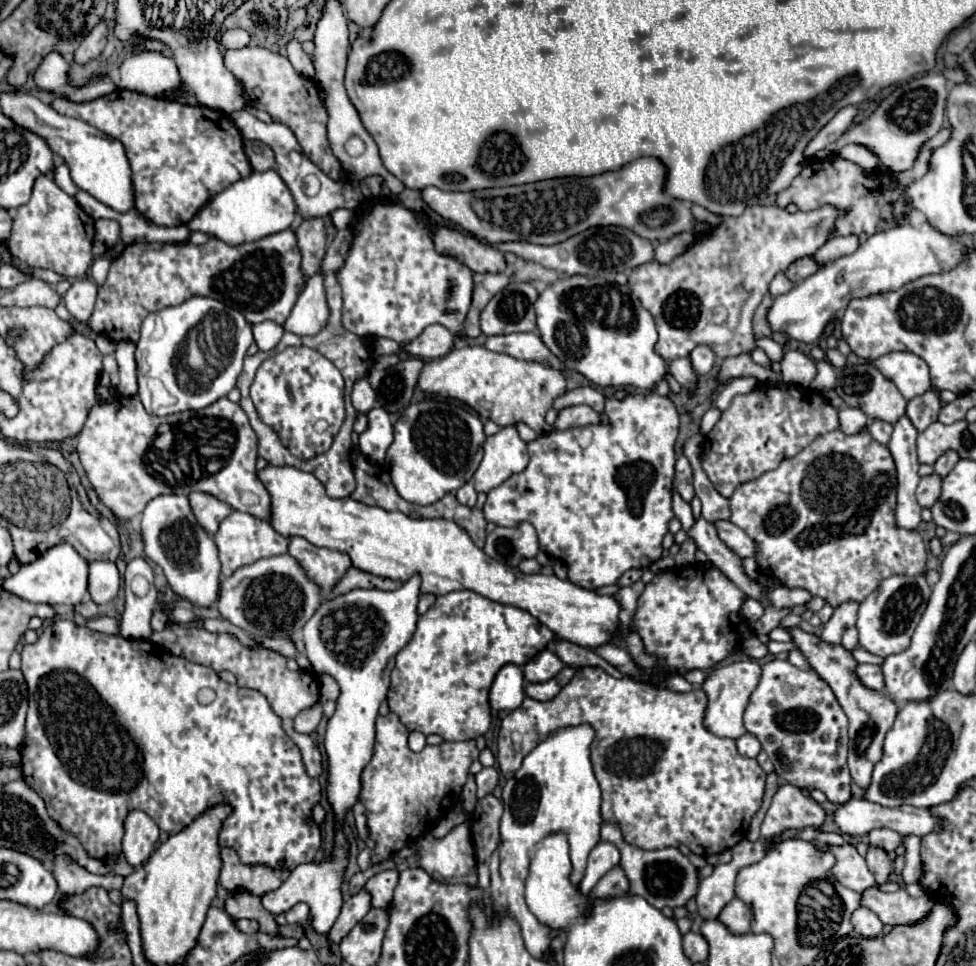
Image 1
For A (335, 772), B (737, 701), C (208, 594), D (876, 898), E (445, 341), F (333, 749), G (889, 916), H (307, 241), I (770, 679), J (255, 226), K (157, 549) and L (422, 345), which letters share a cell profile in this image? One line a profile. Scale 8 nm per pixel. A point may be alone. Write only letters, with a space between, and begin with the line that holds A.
A F
B
C K
D G
E L
H
I
J

